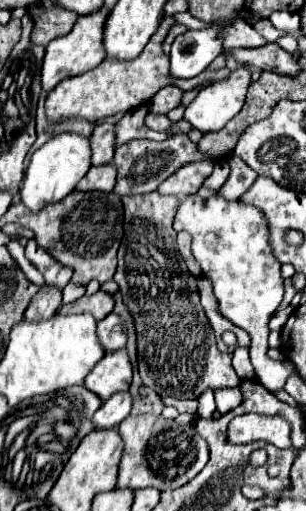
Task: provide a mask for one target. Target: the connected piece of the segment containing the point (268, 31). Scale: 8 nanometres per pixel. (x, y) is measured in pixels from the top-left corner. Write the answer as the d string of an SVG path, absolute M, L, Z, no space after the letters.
M258 19L252 27L254 27L262 37L268 37L268 41L276 41L278 37L284 35L284 33L280 33L280 31L276 31L274 25L272 25L268 19Z

